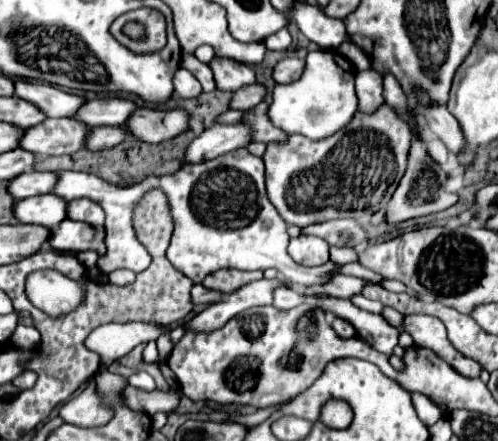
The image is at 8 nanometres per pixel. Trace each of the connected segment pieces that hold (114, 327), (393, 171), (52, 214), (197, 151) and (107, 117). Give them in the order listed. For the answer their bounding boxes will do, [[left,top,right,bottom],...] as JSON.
[[84,322,166,366],[266,104,412,226],[12,194,66,228],[184,124,250,164],[70,98,136,128]]

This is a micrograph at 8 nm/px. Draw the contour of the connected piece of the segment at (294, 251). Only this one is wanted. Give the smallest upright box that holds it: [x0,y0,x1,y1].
[288,236,328,266]

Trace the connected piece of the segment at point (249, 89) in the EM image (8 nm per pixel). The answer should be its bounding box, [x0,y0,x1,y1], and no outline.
[230,84,266,110]

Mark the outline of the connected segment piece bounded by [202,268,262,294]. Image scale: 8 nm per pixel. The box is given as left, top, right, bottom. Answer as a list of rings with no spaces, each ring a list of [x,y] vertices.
[[[224,268],[224,270],[214,272],[212,276],[206,276],[202,284],[206,288],[210,288],[210,290],[218,290],[218,292],[224,292],[224,294],[232,294],[234,290],[238,290],[244,284],[254,282],[258,278],[262,278],[262,272],[238,272],[238,270]]]

